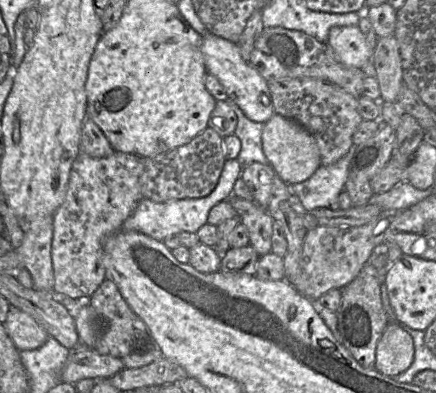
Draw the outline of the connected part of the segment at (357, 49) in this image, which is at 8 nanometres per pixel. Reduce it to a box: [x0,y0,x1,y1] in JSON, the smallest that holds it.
[327,26,373,68]

